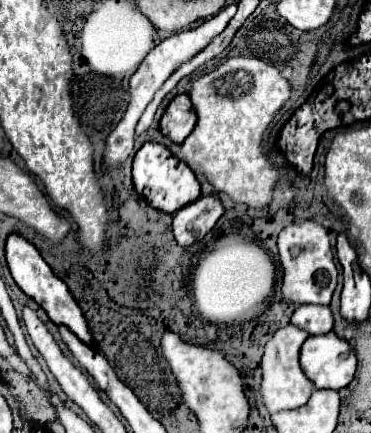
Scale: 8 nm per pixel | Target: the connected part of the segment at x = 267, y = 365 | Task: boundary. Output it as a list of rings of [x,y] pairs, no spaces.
[[[292,324],[280,328],[274,332],[274,336],[266,342],[264,346],[264,356],[262,356],[262,382],[260,382],[260,394],[262,394],[262,402],[266,406],[266,410],[270,414],[276,414],[280,410],[294,410],[300,408],[302,404],[306,404],[306,400],[310,398],[310,394],[314,392],[314,386],[310,384],[310,380],[304,376],[300,364],[298,364],[298,356],[300,356],[300,348],[304,344],[304,340],[308,338],[306,332],[302,332],[300,328],[294,328]]]

